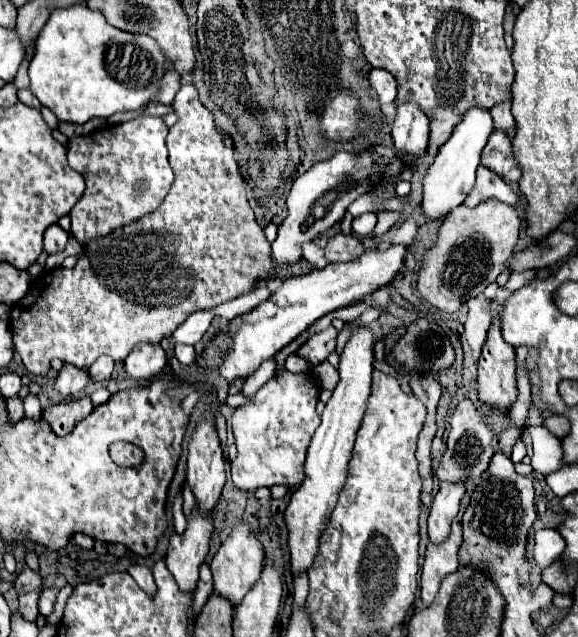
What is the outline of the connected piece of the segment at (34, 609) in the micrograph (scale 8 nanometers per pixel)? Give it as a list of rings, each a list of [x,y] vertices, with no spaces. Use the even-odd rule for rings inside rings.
[[[36,588],[32,592],[24,592],[20,594],[20,612],[22,616],[28,616],[26,620],[36,620],[38,616],[38,598],[42,594],[42,588]]]

